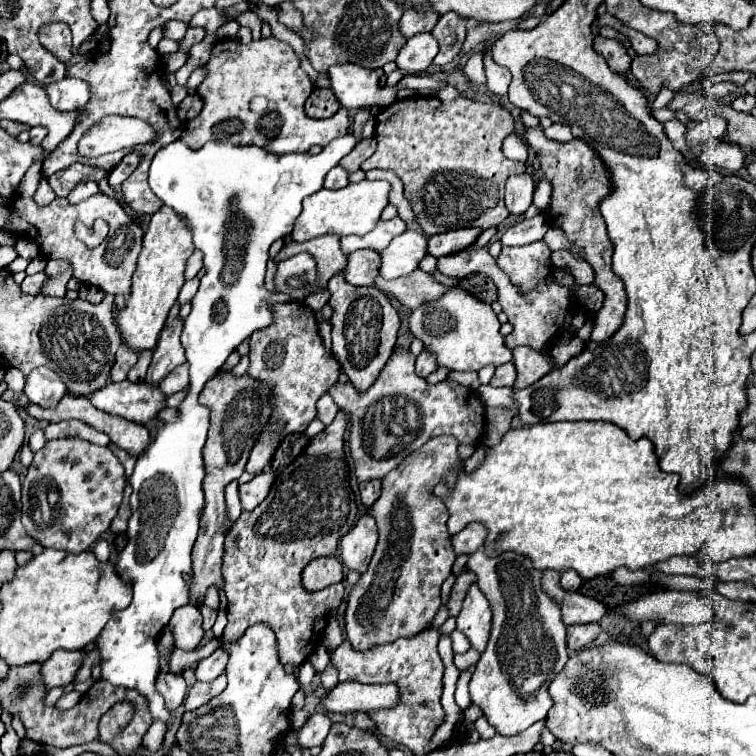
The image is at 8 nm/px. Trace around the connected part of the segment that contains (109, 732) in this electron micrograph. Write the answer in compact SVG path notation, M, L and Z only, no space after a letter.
M119 702L117 706L111 706L99 722L99 742L109 744L127 724L129 718L133 718L133 706L129 706L129 702Z

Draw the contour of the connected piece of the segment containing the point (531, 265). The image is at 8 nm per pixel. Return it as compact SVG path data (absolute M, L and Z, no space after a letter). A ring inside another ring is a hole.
M537 240L527 246L503 248L499 254L499 266L511 278L511 282L521 290L521 294L529 294L533 286L541 278L547 278L551 272L551 250L543 240ZM515 266L515 268L513 268Z

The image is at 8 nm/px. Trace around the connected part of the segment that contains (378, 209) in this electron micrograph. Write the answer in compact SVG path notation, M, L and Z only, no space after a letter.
M363 180L357 184L347 184L345 188L339 190L323 188L317 194L311 194L303 202L303 212L295 222L291 238L295 242L305 242L309 238L317 238L323 234L363 236L365 232L373 230L373 226L377 226L383 208L389 204L389 192L391 192L391 184L387 180L375 180L375 182Z

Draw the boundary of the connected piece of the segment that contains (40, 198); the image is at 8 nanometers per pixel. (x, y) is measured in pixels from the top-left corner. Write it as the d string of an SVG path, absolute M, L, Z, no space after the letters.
M45 178L39 182L39 188L37 188L37 192L35 192L33 200L35 200L39 206L47 206L49 202L53 202L53 200L55 200L55 192L49 188L49 184L47 184L47 180L45 180Z

